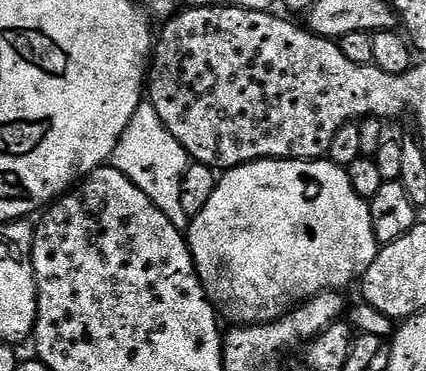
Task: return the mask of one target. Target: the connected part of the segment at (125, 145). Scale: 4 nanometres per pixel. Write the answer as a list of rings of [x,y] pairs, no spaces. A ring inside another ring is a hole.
[[[147,101],[141,102],[134,117],[130,117],[130,125],[126,125],[126,133],[122,133],[110,160],[111,166],[130,177],[130,181],[134,181],[134,185],[138,185],[138,189],[142,189],[142,193],[146,193],[146,197],[170,217],[172,224],[181,229],[187,228],[190,222],[190,216],[182,209],[182,177],[189,162],[184,146],[170,129],[166,129],[166,125],[162,125],[158,109]]]

